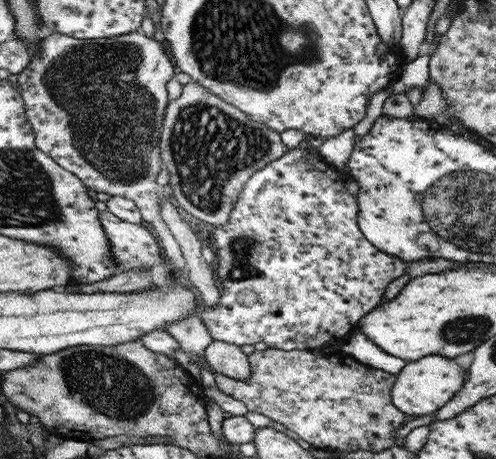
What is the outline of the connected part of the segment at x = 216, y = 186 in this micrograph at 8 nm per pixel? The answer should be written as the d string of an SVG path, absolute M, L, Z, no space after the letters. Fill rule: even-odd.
M188 83L183 89L181 96L172 100L167 107L167 117L164 118L163 134L160 138L160 154L163 154L165 166L170 174L169 184L179 206L188 210L192 216L214 227L220 227L228 223L228 217L239 200L241 190L253 174L271 162L278 161L287 152L310 148L313 137L306 135L296 149L288 149L284 146L279 131L272 130L263 123L252 122L238 107L225 102L218 95L211 94L198 83Z

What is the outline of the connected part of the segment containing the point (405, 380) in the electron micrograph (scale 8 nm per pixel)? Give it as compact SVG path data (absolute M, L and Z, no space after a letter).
M431 354L420 360L406 363L399 372L395 386L391 390L391 398L404 414L418 417L435 413L463 389L469 371L462 368L458 362L444 357L441 354Z

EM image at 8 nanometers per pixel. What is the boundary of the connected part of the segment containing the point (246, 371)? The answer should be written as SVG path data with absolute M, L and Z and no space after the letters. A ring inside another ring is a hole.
M213 340L204 349L203 354L205 355L206 364L213 372L228 375L236 380L250 378L249 355L239 346Z

